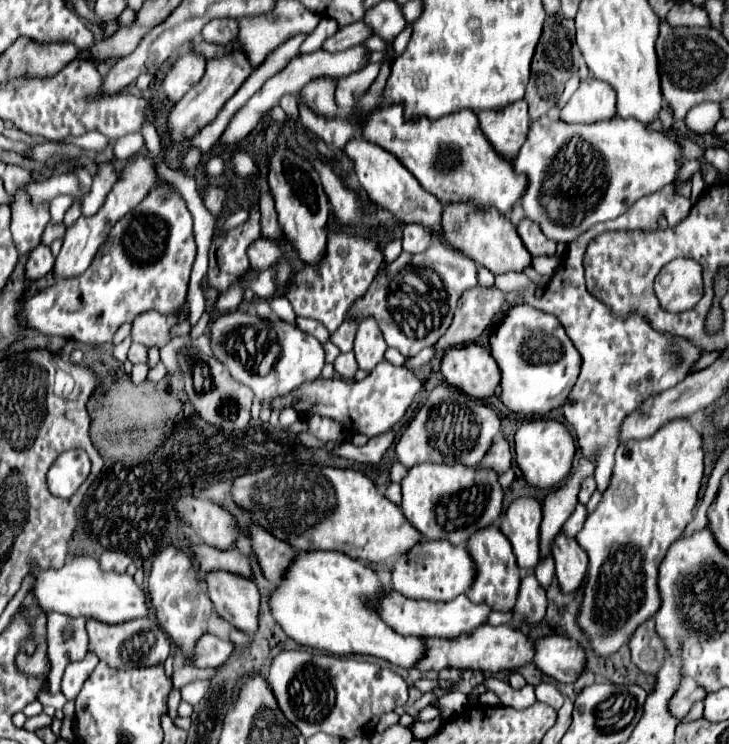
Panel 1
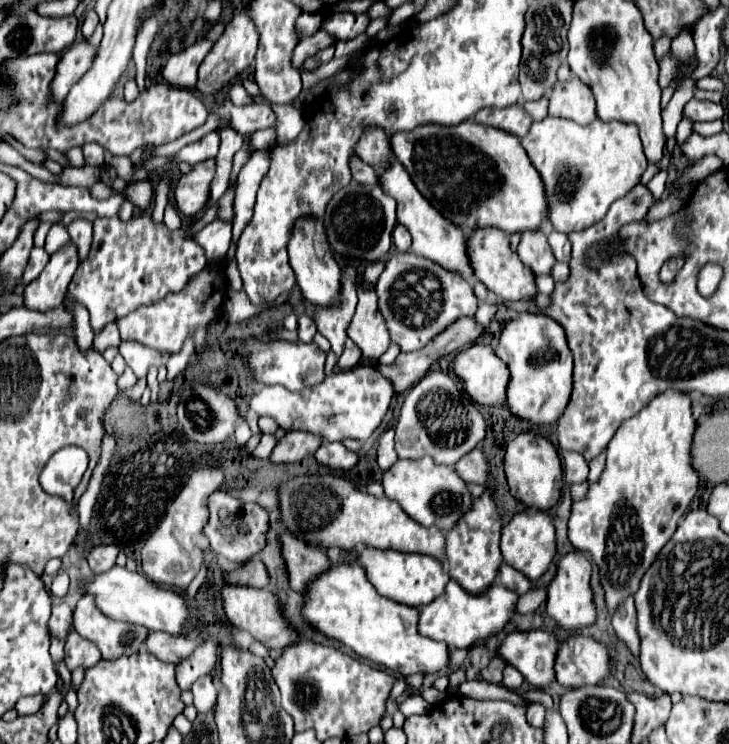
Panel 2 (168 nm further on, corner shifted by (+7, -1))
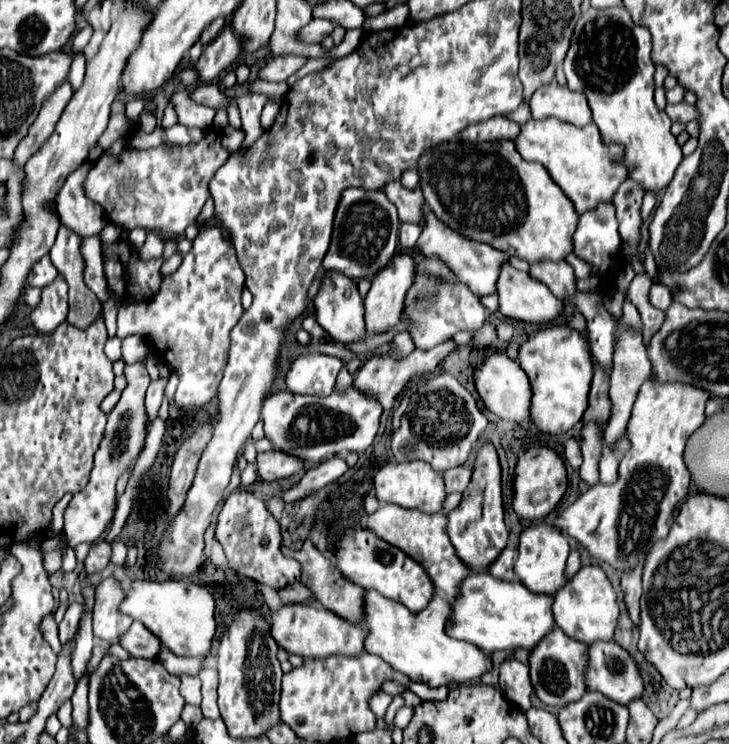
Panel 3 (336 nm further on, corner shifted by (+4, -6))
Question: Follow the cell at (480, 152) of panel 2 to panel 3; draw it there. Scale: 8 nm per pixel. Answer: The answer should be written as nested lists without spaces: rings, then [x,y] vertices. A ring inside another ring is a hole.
[[[451,140],[439,148],[427,150],[419,158],[419,176],[421,192],[431,212],[465,238],[491,244],[493,248],[499,248],[509,256],[523,258],[529,264],[565,260],[567,254],[573,252],[573,232],[579,222],[573,202],[557,188],[541,164],[523,160],[519,152],[515,152],[511,140],[497,140],[497,150],[491,142],[461,144],[459,140]]]

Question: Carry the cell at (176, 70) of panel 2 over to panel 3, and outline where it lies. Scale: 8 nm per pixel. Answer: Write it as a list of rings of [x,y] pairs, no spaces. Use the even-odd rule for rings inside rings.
[[[225,26],[223,32],[203,48],[201,58],[189,66],[197,68],[199,80],[211,82],[239,58],[241,48],[243,48],[243,38],[239,34],[235,36],[235,30],[231,26]]]

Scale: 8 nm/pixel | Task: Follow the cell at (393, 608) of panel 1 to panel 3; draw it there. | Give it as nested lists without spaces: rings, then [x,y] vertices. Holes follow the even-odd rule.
[[[473,572],[469,580],[461,584],[461,596],[453,602],[451,622],[447,626],[447,634],[457,640],[465,640],[491,654],[497,650],[533,650],[545,634],[555,628],[553,620],[553,596],[539,596],[529,592],[519,580],[505,582],[493,578],[489,572]]]

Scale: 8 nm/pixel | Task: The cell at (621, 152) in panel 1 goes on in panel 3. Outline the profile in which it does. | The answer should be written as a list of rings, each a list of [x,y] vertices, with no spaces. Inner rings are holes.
[[[543,118],[543,120],[529,120],[521,126],[517,138],[513,138],[517,152],[529,160],[539,162],[547,168],[553,182],[573,200],[579,214],[587,212],[587,208],[595,208],[599,200],[613,198],[615,190],[623,180],[627,180],[627,172],[619,168],[613,158],[619,158],[619,148],[603,148],[599,142],[599,130],[595,124],[587,124],[577,128],[573,124],[561,122],[557,118]]]

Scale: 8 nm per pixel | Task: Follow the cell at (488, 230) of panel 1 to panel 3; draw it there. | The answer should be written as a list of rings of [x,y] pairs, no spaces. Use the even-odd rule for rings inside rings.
[[[507,264],[507,268],[503,268],[503,276],[499,276],[497,292],[499,292],[499,312],[513,320],[527,322],[527,324],[549,324],[559,314],[563,314],[563,302],[559,298],[551,296],[551,292],[547,292],[545,284],[539,284],[529,274],[519,272],[509,264]]]

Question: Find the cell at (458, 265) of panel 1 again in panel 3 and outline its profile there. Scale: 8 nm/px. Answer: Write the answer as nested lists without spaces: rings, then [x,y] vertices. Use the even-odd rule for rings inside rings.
[[[415,276],[415,282],[407,292],[405,314],[411,320],[409,332],[421,350],[451,340],[461,330],[475,332],[485,324],[485,308],[465,284],[455,284],[455,288],[447,288],[447,284],[423,284],[423,276]]]

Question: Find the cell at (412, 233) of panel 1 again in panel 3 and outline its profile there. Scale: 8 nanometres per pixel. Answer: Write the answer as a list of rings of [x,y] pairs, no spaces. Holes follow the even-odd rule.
[[[401,224],[401,230],[399,230],[401,248],[403,250],[411,250],[415,246],[419,234],[421,234],[421,228],[417,224]]]

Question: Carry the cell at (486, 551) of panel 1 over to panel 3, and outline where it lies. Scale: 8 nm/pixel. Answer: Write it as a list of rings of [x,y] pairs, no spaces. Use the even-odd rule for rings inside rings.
[[[485,442],[477,450],[473,476],[463,492],[463,498],[455,510],[447,514],[447,534],[469,568],[487,568],[507,544],[507,526],[503,522],[503,498],[501,498],[501,464],[497,450],[491,442]]]

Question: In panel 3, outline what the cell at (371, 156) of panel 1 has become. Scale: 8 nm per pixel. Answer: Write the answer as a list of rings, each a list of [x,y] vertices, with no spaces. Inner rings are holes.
[[[427,212],[427,224],[423,226],[421,238],[417,240],[417,248],[423,256],[443,256],[443,260],[447,260],[447,264],[451,264],[451,270],[459,276],[459,282],[467,284],[471,292],[475,292],[477,296],[497,292],[497,278],[501,274],[501,268],[509,262],[509,256],[505,252],[495,250],[489,244],[479,244],[475,240],[463,240],[459,232],[451,232],[451,228],[447,228],[431,212]]]

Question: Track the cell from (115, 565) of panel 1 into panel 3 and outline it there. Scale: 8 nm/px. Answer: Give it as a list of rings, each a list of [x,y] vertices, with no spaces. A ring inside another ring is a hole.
[[[97,542],[89,548],[89,554],[85,558],[85,570],[89,574],[95,574],[95,572],[101,572],[107,564],[109,564],[109,558],[111,558],[111,544],[107,542]]]

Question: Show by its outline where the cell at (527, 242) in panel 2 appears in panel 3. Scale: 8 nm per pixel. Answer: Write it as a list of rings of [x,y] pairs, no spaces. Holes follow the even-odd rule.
[[[547,262],[547,264],[531,264],[531,276],[539,282],[543,282],[553,296],[559,300],[567,300],[577,292],[577,278],[573,274],[573,268],[567,262]]]

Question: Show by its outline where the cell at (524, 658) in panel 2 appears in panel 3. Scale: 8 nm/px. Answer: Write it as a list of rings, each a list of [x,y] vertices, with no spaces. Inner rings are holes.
[[[555,628],[555,632],[551,632],[551,636],[545,636],[543,644],[539,644],[535,652],[531,652],[531,658],[529,658],[531,684],[537,698],[543,704],[563,708],[571,702],[577,702],[587,692],[587,684],[585,684],[585,670],[589,662],[587,650],[589,650],[587,644],[577,642],[569,638],[561,628]]]

